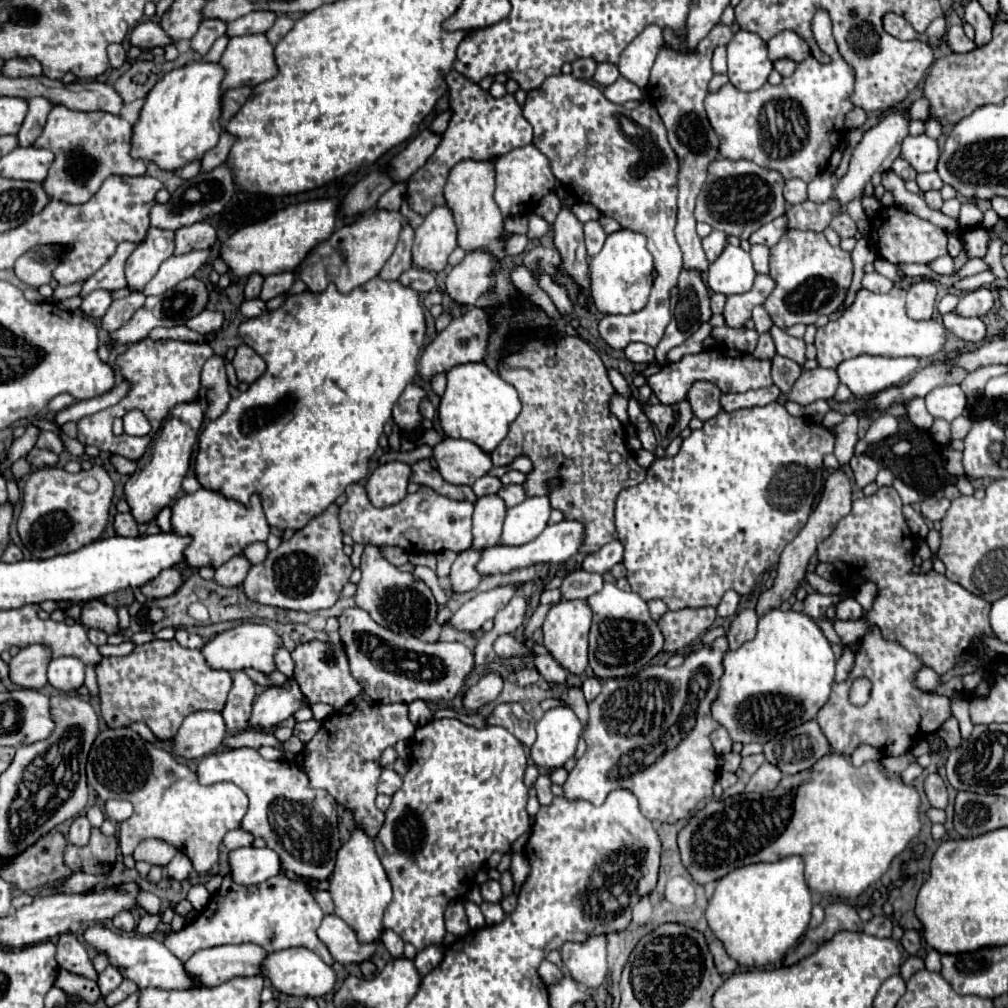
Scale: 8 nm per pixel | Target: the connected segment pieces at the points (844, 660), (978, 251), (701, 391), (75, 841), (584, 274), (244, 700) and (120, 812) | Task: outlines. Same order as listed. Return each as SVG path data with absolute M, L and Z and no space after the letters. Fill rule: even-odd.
M844 649L844 655L838 659L836 663L836 681L842 683L848 679L848 673L854 667L854 653L850 649Z
M972 227L972 229L964 229L960 235L964 253L968 259L972 257L984 257L988 253L988 245L990 241L996 237L994 229L986 229L986 227Z
M694 383L692 391L688 393L692 411L702 421L708 421L722 411L720 397L722 397L722 391L712 383Z
M84 815L76 817L74 823L72 823L72 827L70 827L70 831L68 831L68 841L70 841L72 845L76 845L76 847L88 845L90 829L92 829L92 827L90 827L90 823L88 823L88 819L86 819Z
M562 207L554 221L554 245L560 251L564 263L560 265L564 275L572 275L584 291L588 281L588 255L584 247L584 223L572 213L570 207Z
M238 671L232 681L234 683L228 693L228 701L222 709L222 715L226 721L228 735L238 735L248 729L248 719L252 713L252 701L256 697L256 687L254 687L254 681L244 671Z
M124 799L106 801L106 815L108 815L108 819L112 819L116 823L122 823L132 815L132 803L128 803Z

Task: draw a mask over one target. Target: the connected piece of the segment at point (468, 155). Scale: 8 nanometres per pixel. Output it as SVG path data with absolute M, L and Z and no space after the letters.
M450 71L446 75L446 83L450 87L450 107L454 111L448 129L442 133L442 141L434 155L408 179L406 201L410 209L426 217L436 205L444 205L444 183L448 171L462 159L496 159L516 147L524 147L532 143L532 125L524 119L520 105L512 95L502 99L494 99L488 91L484 91L478 83L460 75L458 71Z

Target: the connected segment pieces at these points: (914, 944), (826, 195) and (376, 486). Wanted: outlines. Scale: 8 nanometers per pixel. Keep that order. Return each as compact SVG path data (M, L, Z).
M904 931L904 937L902 937L902 947L910 953L910 955L916 955L920 951L920 935L918 931Z
M822 171L814 181L808 183L808 199L816 201L816 203L824 203L832 197L832 173L830 171Z
M392 461L376 467L366 483L368 497L374 507L388 507L400 503L408 493L412 467L402 461Z

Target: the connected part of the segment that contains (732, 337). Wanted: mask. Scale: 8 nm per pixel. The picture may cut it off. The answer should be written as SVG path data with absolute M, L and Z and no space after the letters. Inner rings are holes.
M714 327L712 329L712 337L718 341L718 343L724 343L728 347L736 347L738 351L748 351L752 353L756 349L756 343L758 343L758 333L756 329L734 329L734 327Z

